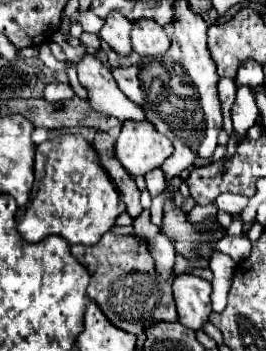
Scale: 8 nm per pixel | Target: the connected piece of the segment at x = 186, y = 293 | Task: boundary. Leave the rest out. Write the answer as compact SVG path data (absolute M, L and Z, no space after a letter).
M181 273L173 281L173 297L179 321L189 329L201 329L211 313L211 283L195 273Z

